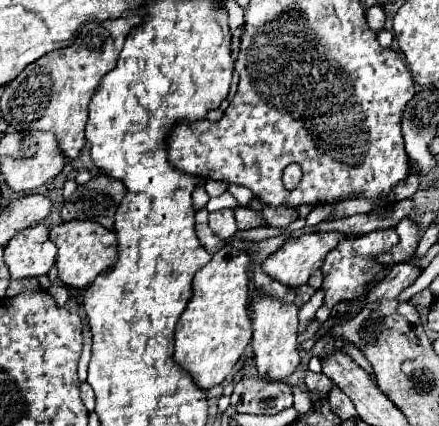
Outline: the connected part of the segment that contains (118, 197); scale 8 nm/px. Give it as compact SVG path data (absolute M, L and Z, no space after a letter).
M99 174L93 176L87 184L79 186L69 202L61 210L61 218L67 220L93 220L113 230L115 212L125 198L127 188L121 180Z

